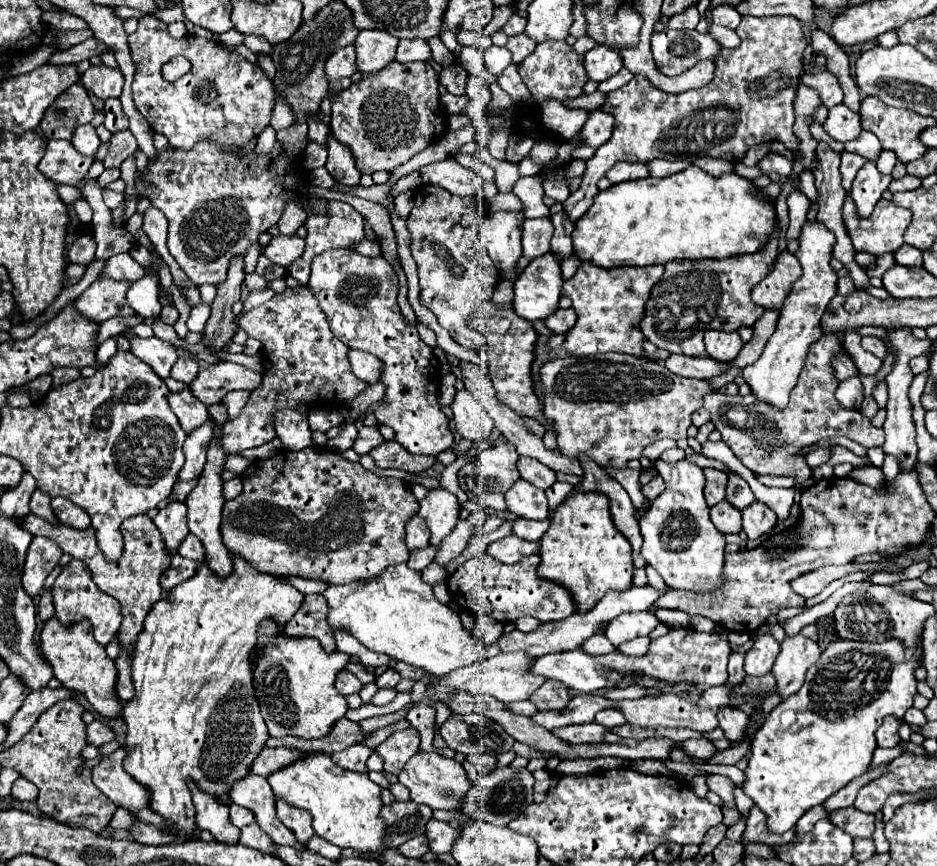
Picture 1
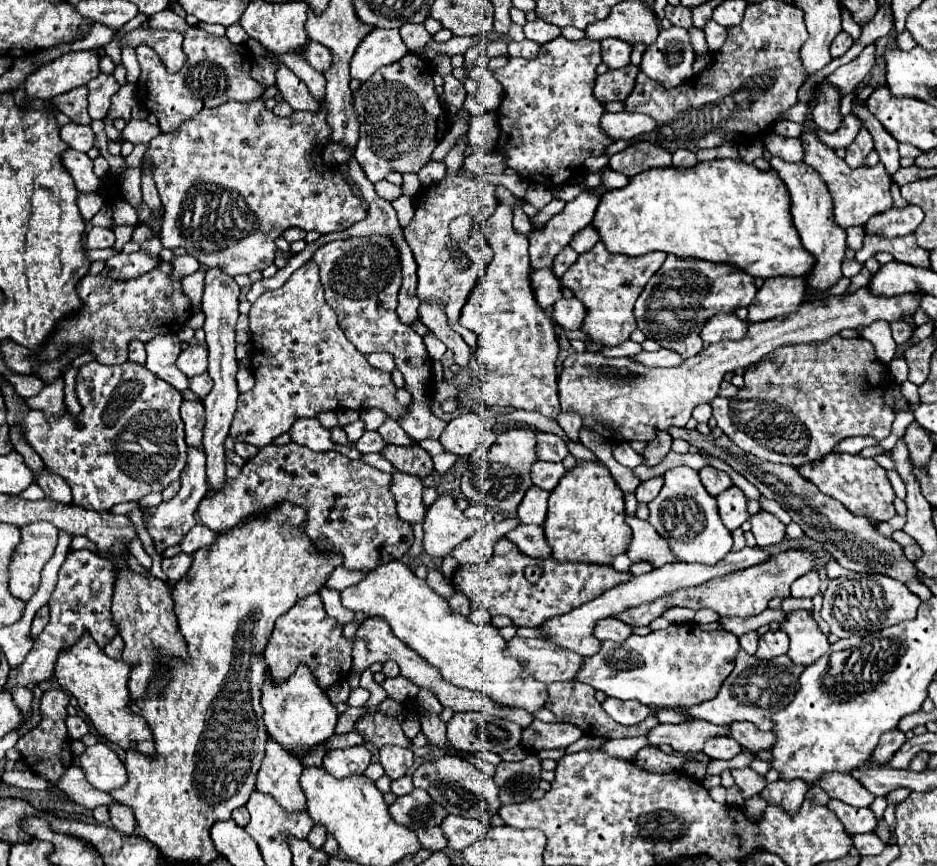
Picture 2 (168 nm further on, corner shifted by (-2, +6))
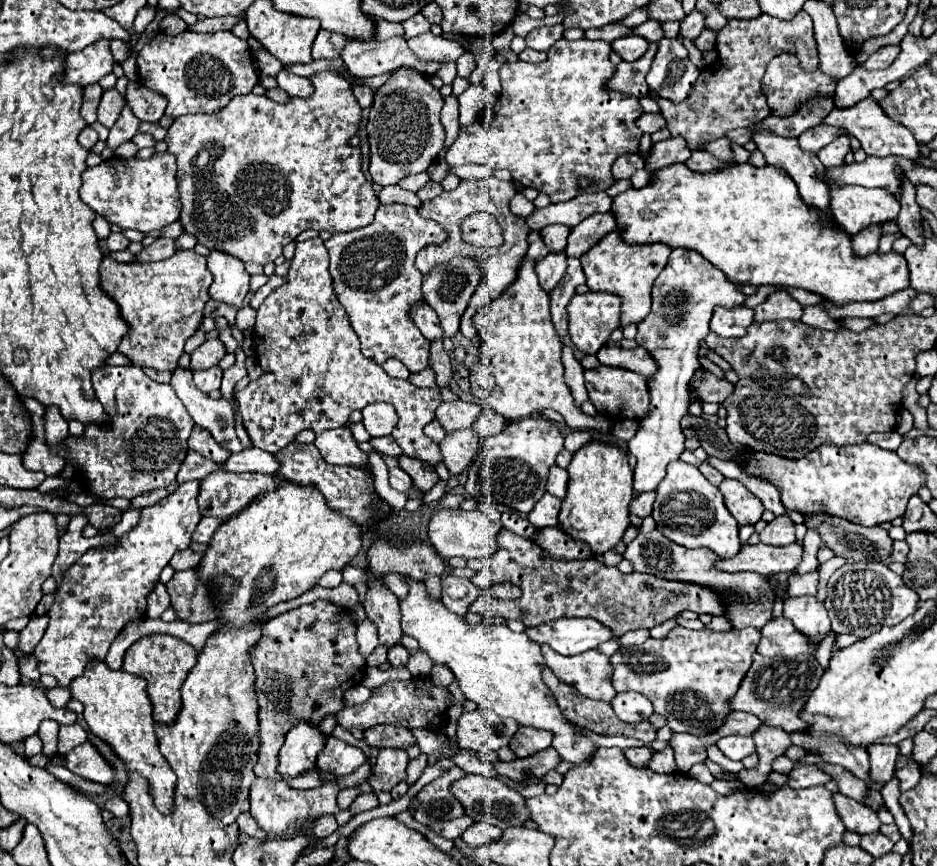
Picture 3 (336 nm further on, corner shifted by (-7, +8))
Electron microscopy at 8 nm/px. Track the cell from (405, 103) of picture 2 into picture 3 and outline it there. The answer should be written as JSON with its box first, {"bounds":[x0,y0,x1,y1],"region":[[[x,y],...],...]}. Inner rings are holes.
{"bounds":[368,69,444,185],"region":[[[398,69],[386,85],[374,95],[374,105],[368,117],[370,139],[370,175],[374,183],[398,185],[400,179],[422,173],[438,157],[444,147],[444,127],[440,123],[440,109],[444,97],[418,71]]]}

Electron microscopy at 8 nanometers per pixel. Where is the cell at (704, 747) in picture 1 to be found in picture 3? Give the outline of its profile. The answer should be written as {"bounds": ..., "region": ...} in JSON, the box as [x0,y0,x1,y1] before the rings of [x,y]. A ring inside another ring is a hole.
{"bounds":[716,735,756,761],"region":[[[740,735],[722,737],[722,739],[718,739],[716,745],[732,761],[742,761],[744,757],[748,757],[748,755],[752,755],[756,751],[752,737],[740,737]]]}

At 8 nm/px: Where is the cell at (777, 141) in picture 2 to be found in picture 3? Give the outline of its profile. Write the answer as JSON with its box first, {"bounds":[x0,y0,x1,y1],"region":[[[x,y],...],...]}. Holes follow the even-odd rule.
{"bounds":[798,125,848,153],"region":[[[818,125],[818,127],[812,127],[808,131],[804,131],[798,141],[800,141],[800,147],[804,151],[812,151],[812,153],[818,153],[822,147],[826,147],[828,143],[832,143],[834,139],[838,139],[840,135],[848,133],[844,127],[826,127],[826,125]]]}

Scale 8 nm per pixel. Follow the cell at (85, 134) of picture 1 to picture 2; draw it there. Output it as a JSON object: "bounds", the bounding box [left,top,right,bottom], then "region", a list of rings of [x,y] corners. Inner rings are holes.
{"bounds":[61,123,95,153],"region":[[[67,123],[61,127],[61,139],[75,151],[87,153],[95,145],[95,133],[89,125]]]}

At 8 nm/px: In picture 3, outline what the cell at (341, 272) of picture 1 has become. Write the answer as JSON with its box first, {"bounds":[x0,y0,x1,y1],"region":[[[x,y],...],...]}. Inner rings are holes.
{"bounds":[326,203,448,373],"region":[[[390,203],[390,205],[380,205],[374,221],[366,227],[360,227],[356,231],[348,233],[336,233],[326,241],[326,249],[330,253],[330,275],[334,279],[334,291],[338,295],[338,301],[344,305],[348,311],[352,329],[356,331],[360,343],[362,343],[362,355],[366,359],[376,361],[382,365],[386,359],[398,359],[402,361],[412,373],[422,371],[428,367],[428,355],[430,355],[430,341],[424,341],[424,335],[420,329],[416,329],[416,323],[412,323],[410,309],[418,301],[424,301],[422,297],[422,273],[416,269],[414,259],[416,253],[430,245],[430,243],[440,243],[448,235],[440,225],[434,221],[422,219],[418,211],[410,205],[402,203]]]}

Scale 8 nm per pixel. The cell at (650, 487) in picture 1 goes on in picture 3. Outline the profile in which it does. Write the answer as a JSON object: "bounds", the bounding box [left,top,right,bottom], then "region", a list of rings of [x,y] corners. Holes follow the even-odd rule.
{"bounds":[630,491,656,519],"region":[[[652,491],[652,493],[642,493],[642,495],[638,495],[632,503],[630,503],[630,513],[632,515],[638,515],[640,519],[644,519],[644,517],[648,517],[650,513],[652,513],[652,501],[656,499],[656,493]]]}

